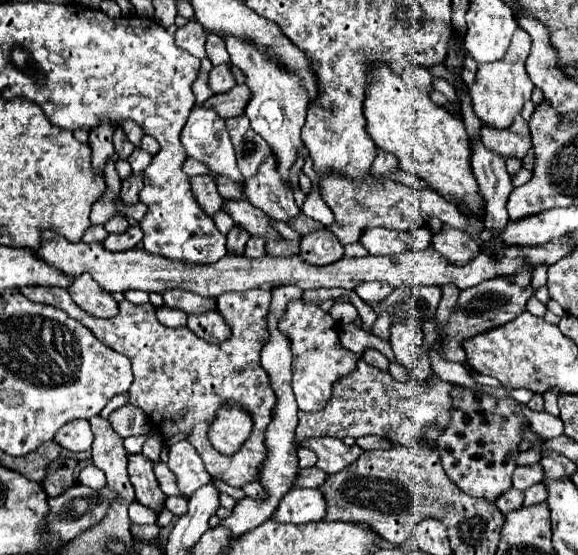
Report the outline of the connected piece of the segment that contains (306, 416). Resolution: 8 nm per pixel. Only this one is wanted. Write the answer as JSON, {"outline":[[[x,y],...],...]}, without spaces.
{"outline":[[[359,360],[357,370],[341,378],[333,388],[333,398],[325,410],[303,412],[299,410],[299,426],[295,430],[295,448],[303,440],[315,436],[333,436],[333,438],[359,438],[375,434],[391,440],[393,444],[415,444],[413,434],[429,428],[433,424],[449,424],[451,420],[451,388],[453,384],[441,382],[433,376],[427,384],[403,384],[391,378],[391,374],[381,372],[369,366],[365,360]]]}

